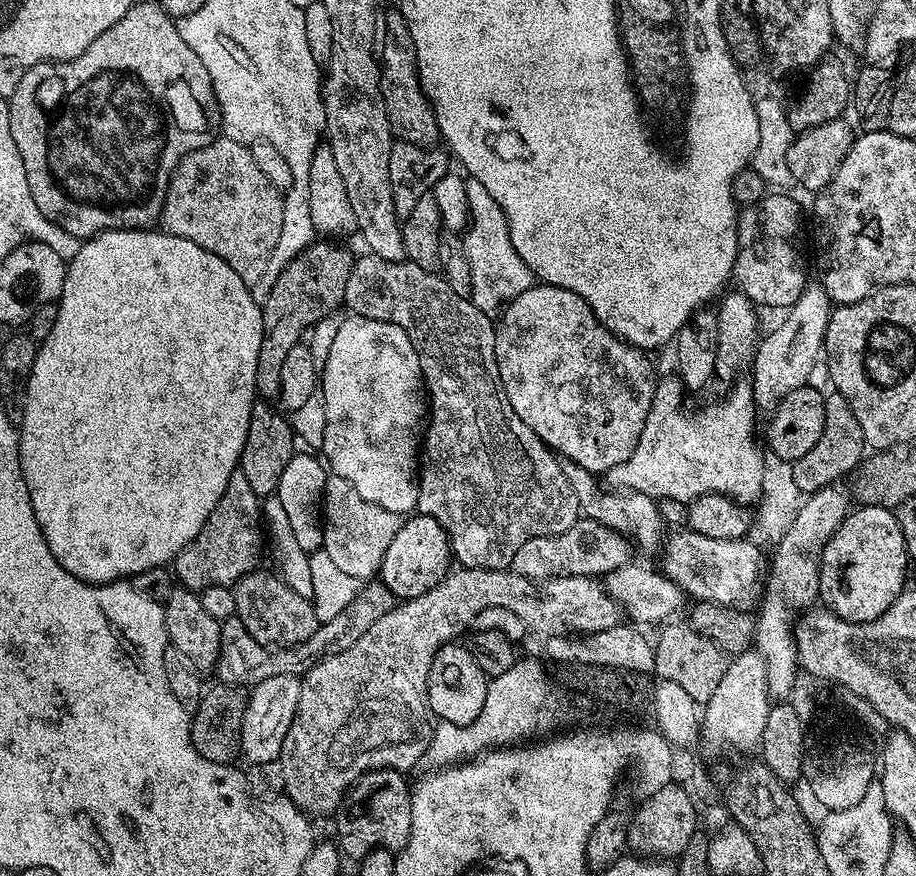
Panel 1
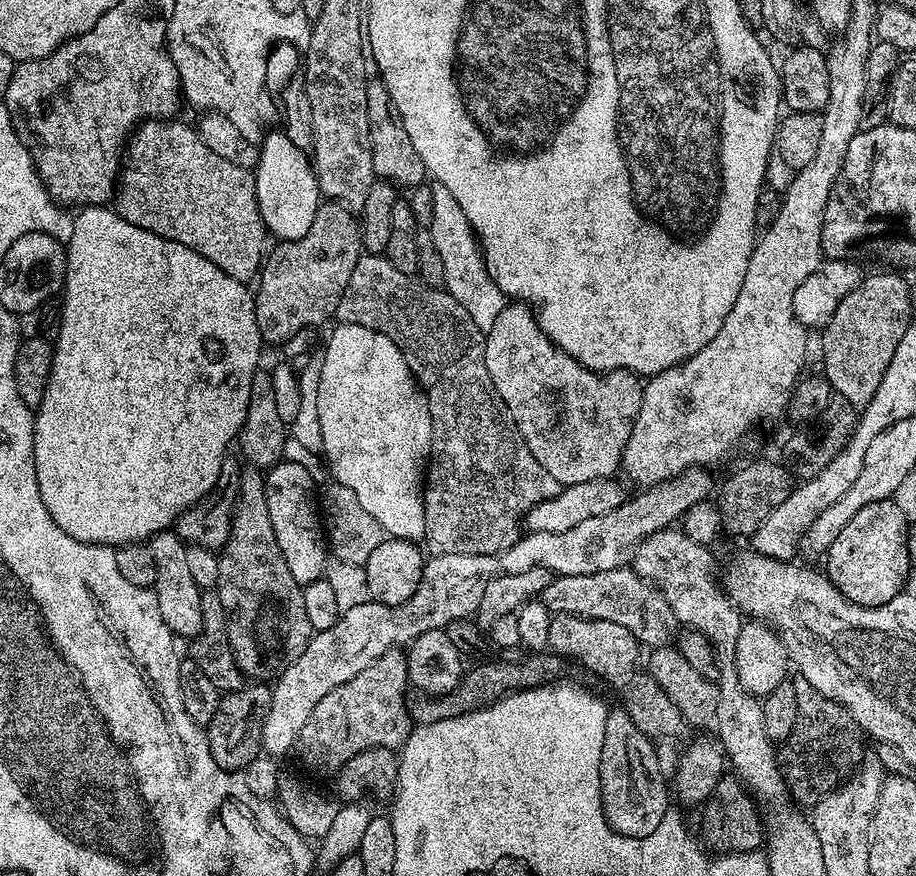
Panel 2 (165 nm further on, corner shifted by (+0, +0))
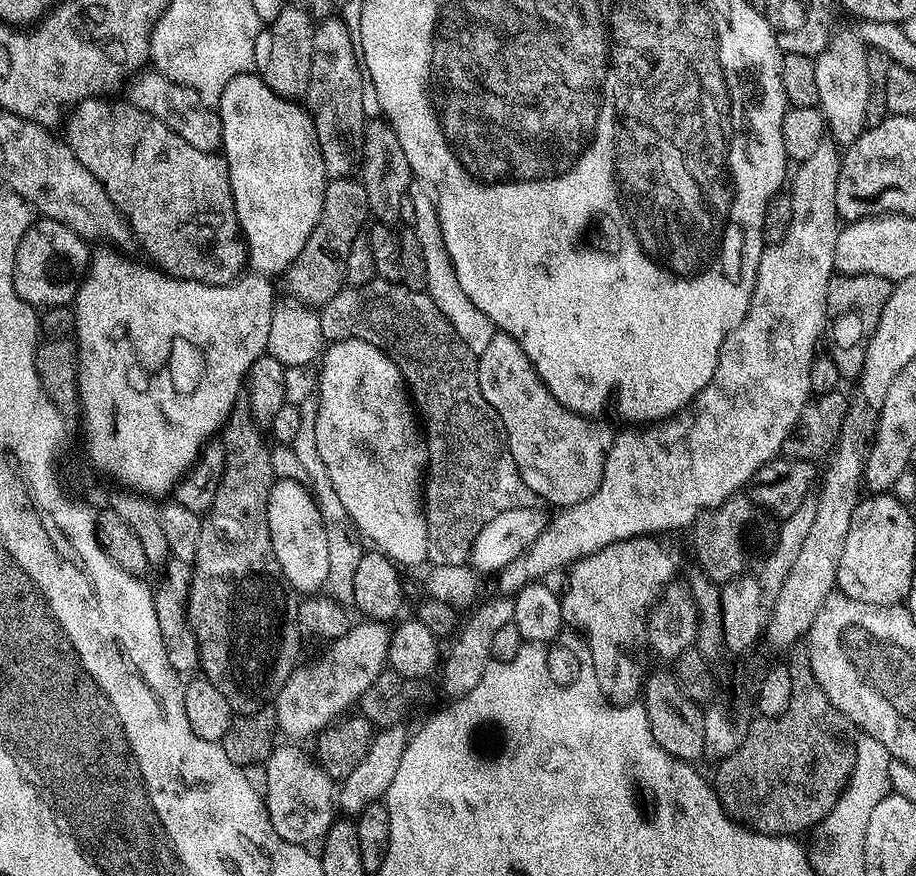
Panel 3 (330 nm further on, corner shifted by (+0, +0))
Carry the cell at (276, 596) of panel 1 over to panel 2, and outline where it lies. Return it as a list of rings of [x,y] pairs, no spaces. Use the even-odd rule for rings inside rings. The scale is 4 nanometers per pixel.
[[[248,466],[241,471],[240,493],[232,511],[230,534],[218,552],[218,582],[214,589],[225,611],[232,659],[245,677],[256,682],[278,677],[306,650],[314,633],[306,616],[304,589],[294,582],[294,574],[290,574],[286,558],[282,558],[282,550],[278,550],[278,538],[274,538],[264,477],[265,473],[259,468]]]

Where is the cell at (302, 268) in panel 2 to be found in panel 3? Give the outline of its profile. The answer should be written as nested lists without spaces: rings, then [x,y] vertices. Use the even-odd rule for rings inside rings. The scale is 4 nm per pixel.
[[[338,176],[327,181],[325,196],[322,198],[321,217],[310,234],[309,241],[302,252],[293,260],[293,264],[283,272],[282,282],[289,297],[301,300],[309,306],[323,306],[330,302],[345,287],[346,258],[354,238],[365,231],[369,223],[368,195],[364,181],[352,176]]]

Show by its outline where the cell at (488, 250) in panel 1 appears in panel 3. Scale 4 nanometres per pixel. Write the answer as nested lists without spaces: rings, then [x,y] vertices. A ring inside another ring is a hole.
[[[413,178],[408,187],[408,195],[415,211],[411,227],[415,228],[418,234],[418,242],[422,242],[422,258],[426,258],[428,296],[434,302],[434,306],[438,306],[438,310],[442,310],[446,322],[450,322],[450,326],[454,326],[458,338],[462,338],[462,342],[466,342],[466,346],[470,346],[472,352],[479,354],[486,350],[486,346],[490,346],[490,338],[494,338],[498,329],[490,322],[490,318],[486,318],[486,314],[482,314],[482,310],[478,310],[478,306],[474,306],[474,302],[470,302],[466,290],[462,290],[462,285],[458,283],[458,274],[454,274],[450,254],[446,254],[446,246],[442,242],[440,219],[436,213],[436,202],[432,189],[423,180]]]

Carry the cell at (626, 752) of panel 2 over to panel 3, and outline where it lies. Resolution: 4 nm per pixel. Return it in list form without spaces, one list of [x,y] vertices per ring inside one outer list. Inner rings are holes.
[[[635,536],[617,544],[606,546],[589,556],[581,556],[567,573],[568,585],[560,596],[562,618],[565,625],[588,632],[588,648],[592,651],[590,663],[598,678],[598,686],[604,697],[617,706],[634,704],[641,699],[646,679],[644,667],[648,664],[648,618],[650,609],[677,579],[680,560],[656,536]]]

